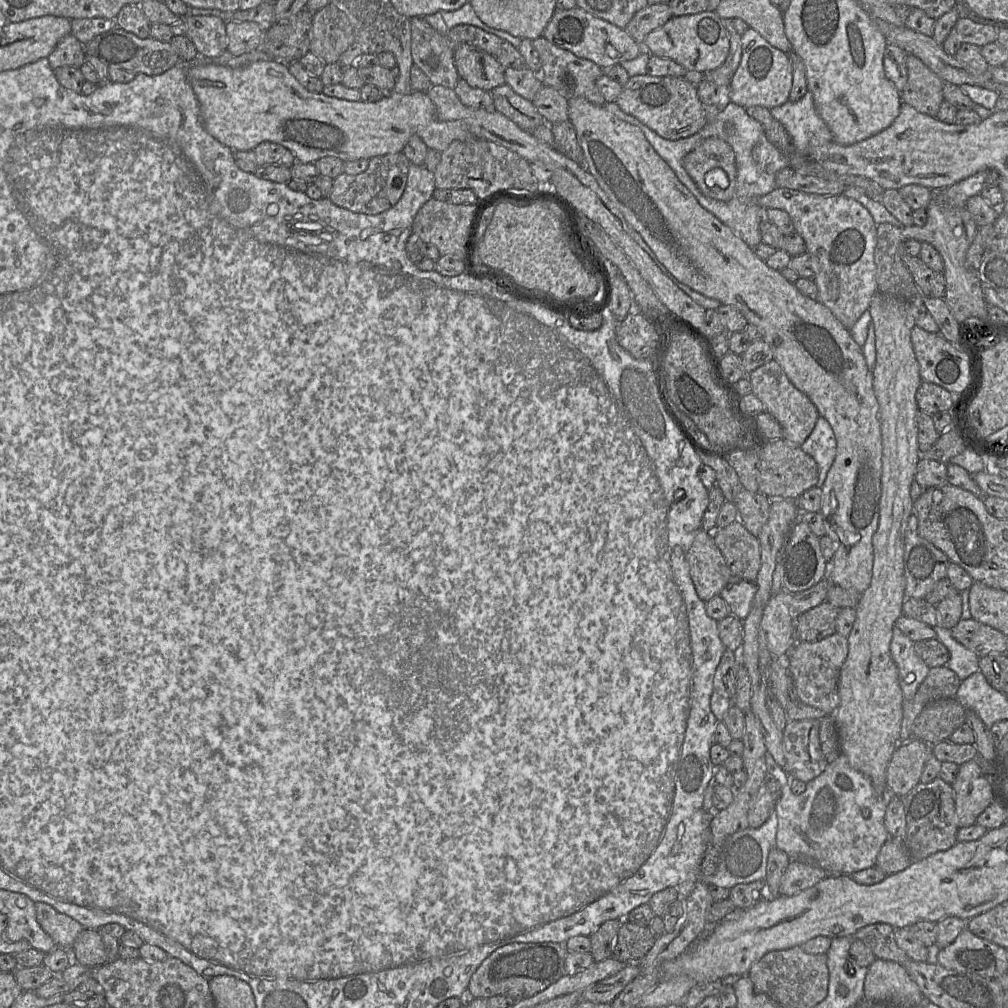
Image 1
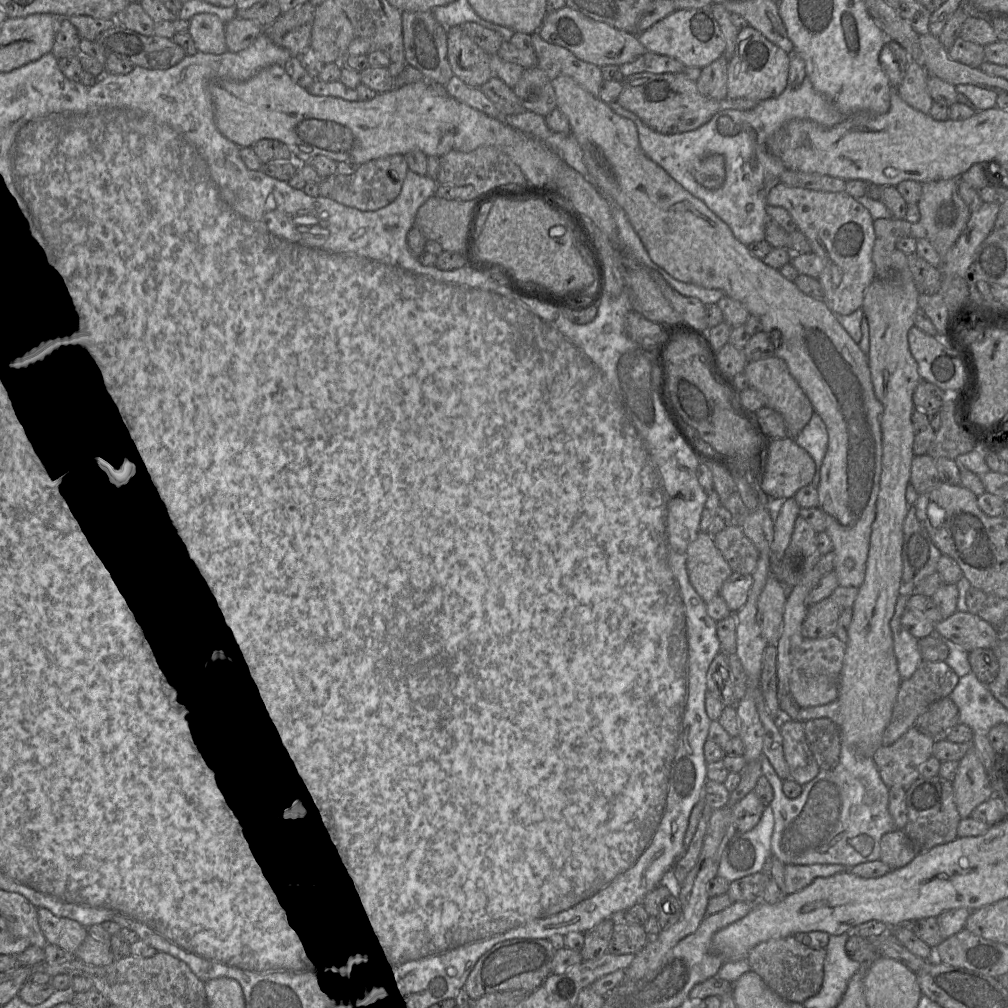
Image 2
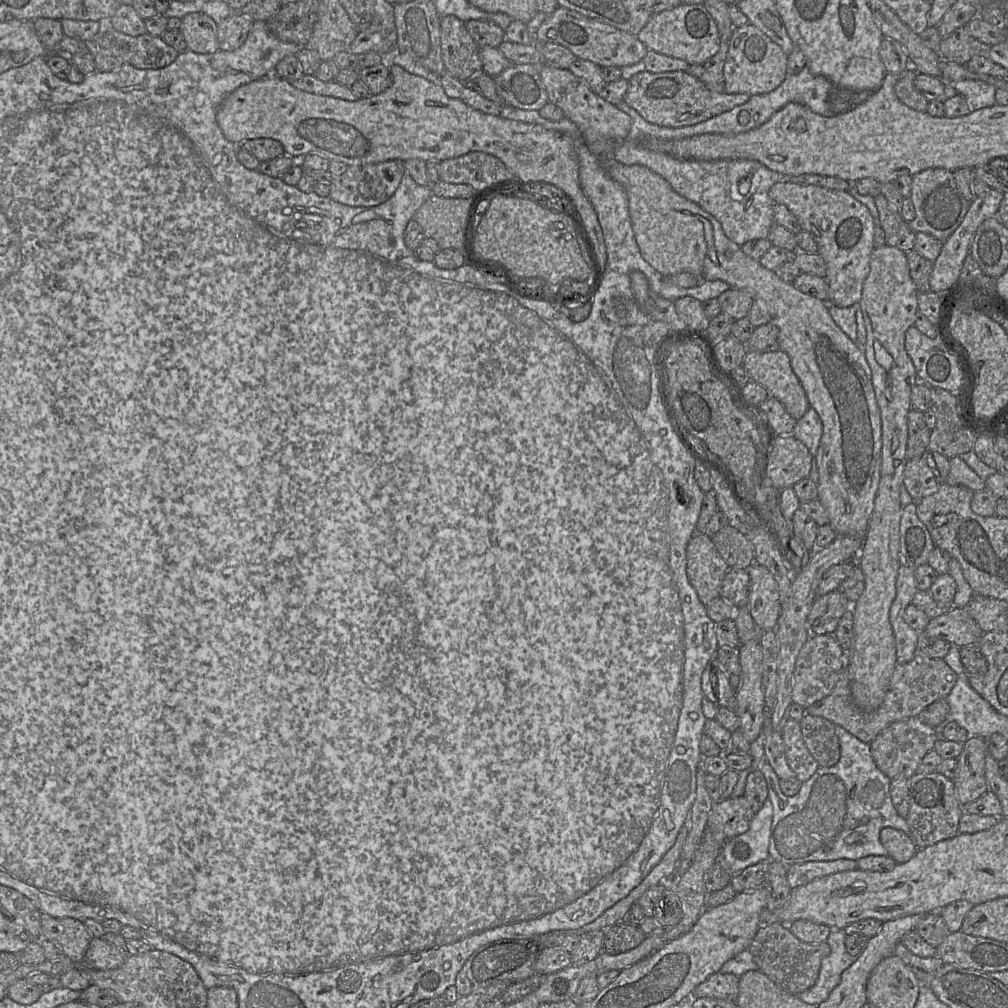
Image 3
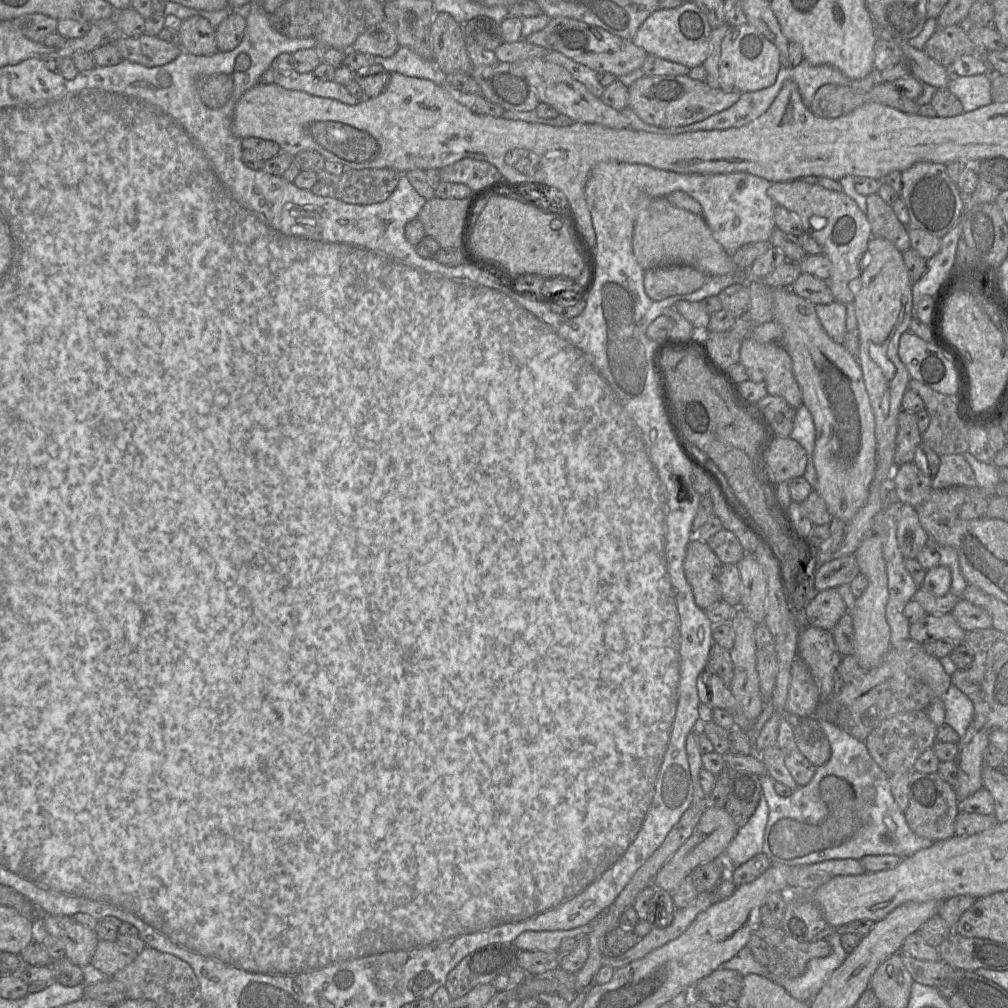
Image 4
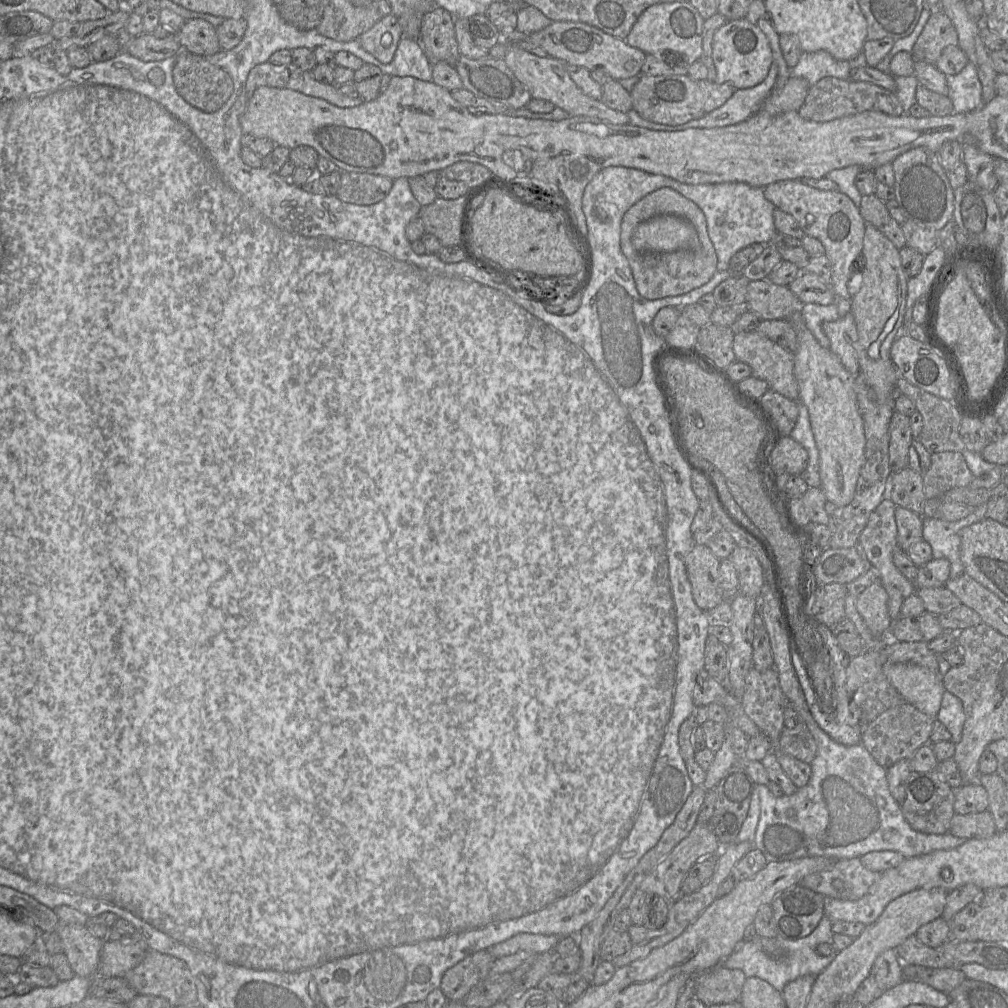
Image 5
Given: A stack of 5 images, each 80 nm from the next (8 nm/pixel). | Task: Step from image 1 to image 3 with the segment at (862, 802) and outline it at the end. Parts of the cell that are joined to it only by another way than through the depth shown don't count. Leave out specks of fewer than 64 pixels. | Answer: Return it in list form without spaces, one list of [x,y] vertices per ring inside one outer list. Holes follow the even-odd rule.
[[[837,726],[836,735],[839,740],[840,745],[840,758],[839,761],[831,767],[819,767],[817,771],[812,775],[812,777],[801,784],[799,792],[793,797],[785,796],[780,789],[780,778],[775,773],[771,765],[767,760],[762,762],[761,771],[764,775],[767,786],[768,786],[768,799],[771,801],[773,806],[773,822],[771,826],[770,841],[769,841],[769,860],[778,861],[785,865],[801,864],[813,861],[833,861],[838,859],[850,859],[857,861],[860,858],[864,858],[870,855],[873,856],[888,856],[887,850],[883,847],[880,842],[880,831],[884,828],[894,828],[900,830],[910,837],[910,828],[905,818],[901,817],[895,807],[892,804],[890,796],[890,783],[891,779],[888,778],[881,770],[876,766],[874,759],[871,755],[870,745],[868,743],[862,742],[860,739],[856,738],[850,734],[844,728]]]

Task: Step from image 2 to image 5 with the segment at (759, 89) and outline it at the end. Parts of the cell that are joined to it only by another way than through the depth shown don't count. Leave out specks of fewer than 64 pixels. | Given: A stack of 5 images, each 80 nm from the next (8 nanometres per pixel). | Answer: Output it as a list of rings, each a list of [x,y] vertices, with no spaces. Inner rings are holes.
[[[746,18],[727,21],[716,30],[712,42],[715,82],[730,83],[735,89],[746,89],[762,83],[768,75],[773,57],[765,34]]]

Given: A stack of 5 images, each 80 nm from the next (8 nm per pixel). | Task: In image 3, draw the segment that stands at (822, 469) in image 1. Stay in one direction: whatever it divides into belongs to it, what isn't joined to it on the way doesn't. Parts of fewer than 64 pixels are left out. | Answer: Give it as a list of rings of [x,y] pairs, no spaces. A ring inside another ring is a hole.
[[[809,407],[805,414],[796,421],[792,436],[802,442],[808,449],[812,461],[809,479],[817,484],[819,479],[816,455],[823,432],[821,419],[817,412]]]

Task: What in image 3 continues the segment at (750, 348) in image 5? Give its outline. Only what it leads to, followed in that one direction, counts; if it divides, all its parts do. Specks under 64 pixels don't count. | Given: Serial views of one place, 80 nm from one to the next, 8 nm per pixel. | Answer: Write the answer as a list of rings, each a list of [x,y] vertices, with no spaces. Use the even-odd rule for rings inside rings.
[[[780,349],[770,352],[747,350],[741,366],[751,381],[761,385],[769,397],[780,401],[795,421],[802,418],[810,407],[806,394],[792,371],[788,355]]]

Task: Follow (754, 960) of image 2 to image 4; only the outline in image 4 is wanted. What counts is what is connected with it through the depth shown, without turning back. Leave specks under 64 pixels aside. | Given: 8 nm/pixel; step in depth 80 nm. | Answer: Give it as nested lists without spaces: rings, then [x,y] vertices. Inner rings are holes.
[[[760,925],[753,931],[747,944],[754,958],[764,966],[774,978],[797,978],[801,976],[811,959],[830,955],[832,948],[826,940],[797,941],[786,935],[780,927]]]

